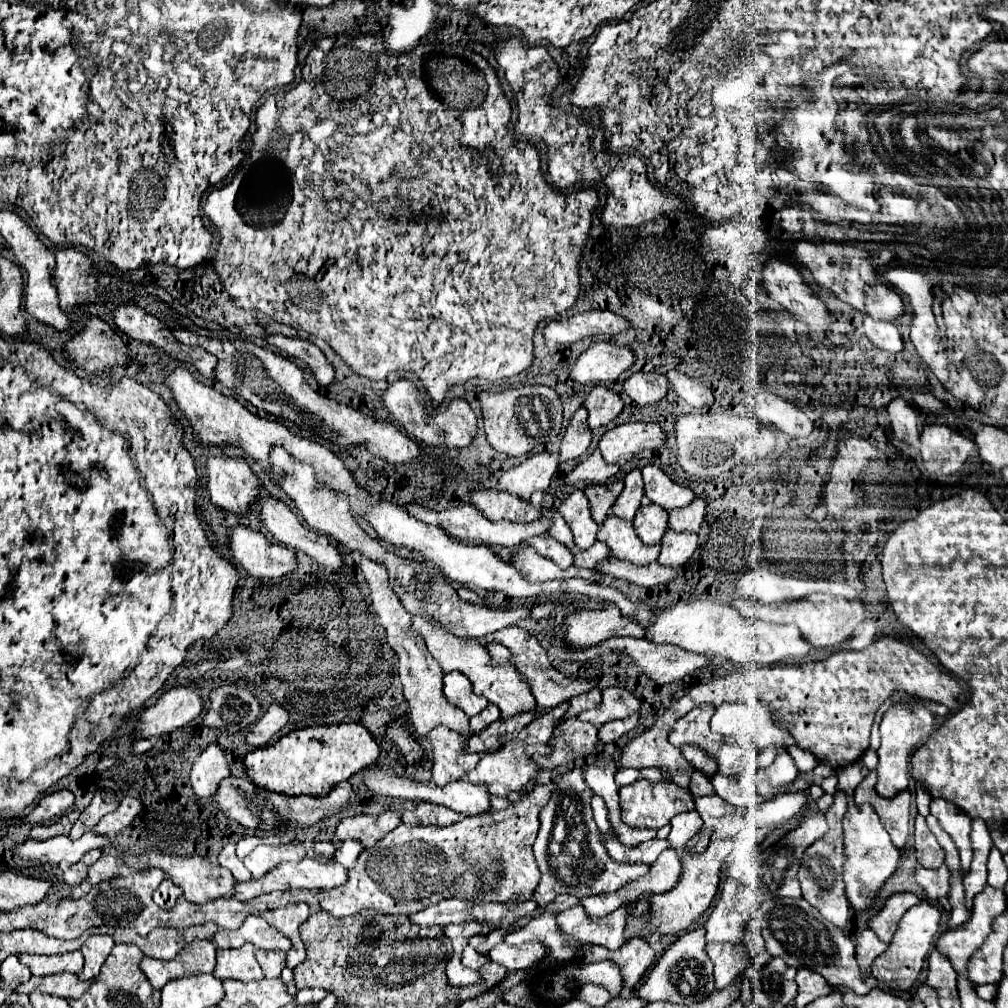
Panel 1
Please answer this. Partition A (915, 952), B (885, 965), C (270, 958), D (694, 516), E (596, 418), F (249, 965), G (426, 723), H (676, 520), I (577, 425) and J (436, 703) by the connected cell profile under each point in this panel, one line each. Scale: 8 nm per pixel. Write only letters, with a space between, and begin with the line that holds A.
A B
C
D H
E
F
G J
I

